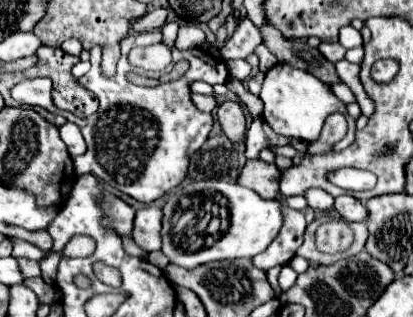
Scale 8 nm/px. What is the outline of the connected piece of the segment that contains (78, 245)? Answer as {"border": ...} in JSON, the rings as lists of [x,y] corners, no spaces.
{"border":[[[74,236],[60,252],[63,256],[88,257],[95,250],[95,242],[88,236]]]}

